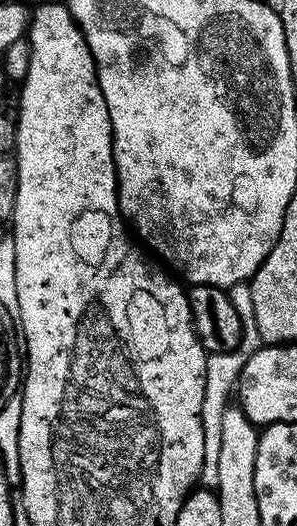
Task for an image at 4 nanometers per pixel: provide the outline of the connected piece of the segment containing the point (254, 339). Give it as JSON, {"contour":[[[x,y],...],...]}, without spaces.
{"contour":[[[247,284],[234,285],[230,290],[232,302],[242,319],[242,339],[239,351],[235,353],[210,353],[206,363],[206,387],[202,399],[202,435],[204,436],[204,454],[202,455],[202,471],[200,481],[205,486],[215,486],[218,479],[218,455],[222,444],[222,415],[234,397],[234,390],[240,380],[242,367],[248,361],[248,354],[257,353],[262,347],[258,323],[254,319],[254,299],[251,288]]]}

